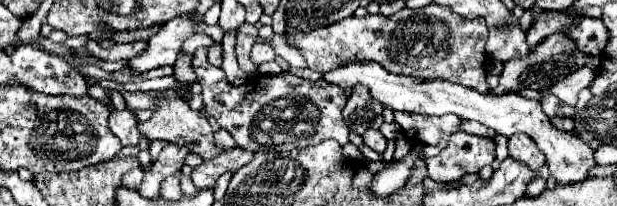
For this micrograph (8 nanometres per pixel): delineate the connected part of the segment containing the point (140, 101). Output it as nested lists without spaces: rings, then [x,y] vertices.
[[[103,80],[101,86],[105,90],[109,88],[115,88],[119,90],[123,96],[125,96],[125,102],[129,108],[137,108],[137,110],[151,110],[153,112],[153,118],[149,122],[141,122],[139,124],[139,132],[145,134],[149,140],[167,140],[171,144],[177,144],[177,146],[189,146],[193,154],[201,156],[203,160],[211,160],[211,158],[217,158],[223,148],[215,144],[215,138],[213,138],[213,130],[207,122],[205,116],[201,116],[199,112],[193,112],[189,108],[189,104],[183,104],[183,100],[179,100],[179,96],[175,96],[175,92],[171,94],[165,94],[165,98],[157,92],[125,92],[117,82],[109,82],[109,80]]]

